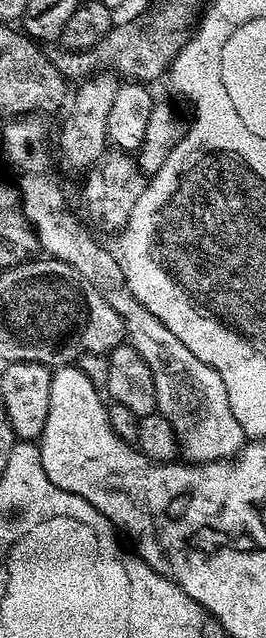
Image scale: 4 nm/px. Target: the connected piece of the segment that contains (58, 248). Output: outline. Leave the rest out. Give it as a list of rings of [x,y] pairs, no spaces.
[[[51,206],[51,211],[44,216],[48,223],[48,236],[38,238],[38,242],[46,242],[41,249],[45,255],[76,268],[83,278],[89,278],[100,296],[122,315],[129,345],[134,346],[136,352],[144,356],[144,364],[152,368],[157,413],[163,414],[168,424],[172,424],[179,455],[190,464],[224,462],[237,458],[248,439],[244,428],[240,428],[240,420],[232,416],[232,404],[228,404],[224,380],[220,380],[218,373],[204,364],[204,360],[196,360],[196,356],[192,356],[192,352],[188,352],[188,348],[184,348],[184,344],[180,344],[180,340],[176,340],[176,336],[172,336],[172,332],[168,332],[160,320],[156,320],[156,316],[152,316],[152,312],[148,312],[134,299],[117,255],[111,249],[108,251],[99,246],[85,223],[76,221],[75,216],[67,210],[64,206]]]

